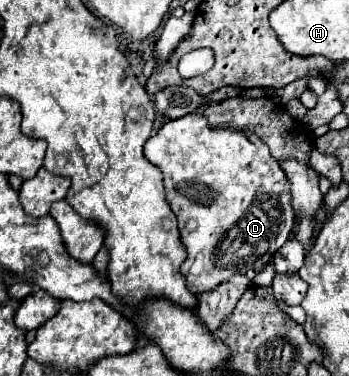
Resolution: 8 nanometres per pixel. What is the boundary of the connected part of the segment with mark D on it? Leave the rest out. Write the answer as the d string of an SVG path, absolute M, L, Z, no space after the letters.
M190 113L186 117L168 121L154 137L150 137L144 145L144 155L164 173L166 199L178 217L180 237L188 251L188 259L180 271L186 275L190 291L200 295L202 291L214 289L234 273L246 273L248 269L254 269L256 261L268 259L266 255L278 251L278 247L288 239L292 221L286 175L258 137L254 141L242 131L210 127L204 115Z

